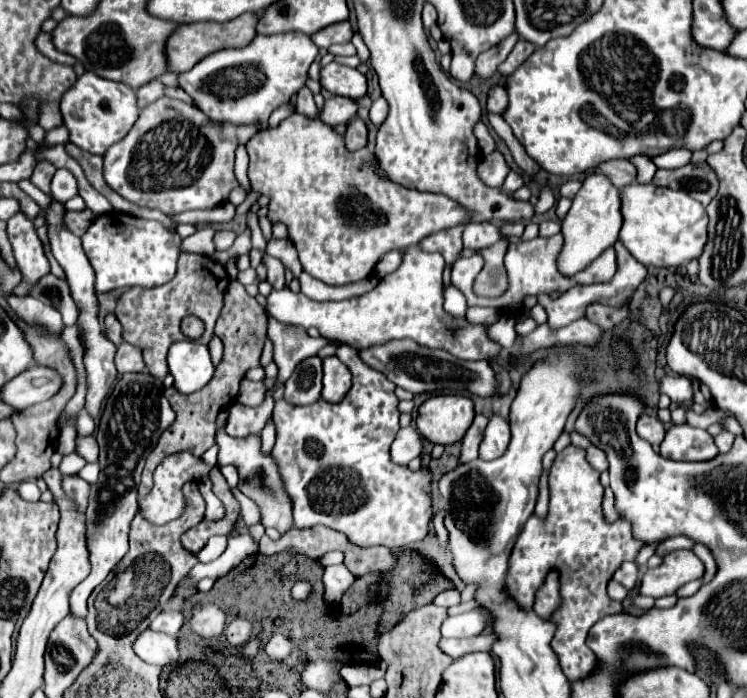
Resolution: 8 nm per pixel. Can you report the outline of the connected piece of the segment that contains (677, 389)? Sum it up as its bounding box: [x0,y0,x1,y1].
[659,375,693,403]

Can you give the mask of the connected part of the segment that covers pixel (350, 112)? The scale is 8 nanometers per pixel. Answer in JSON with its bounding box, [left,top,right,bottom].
[319,97,357,127]

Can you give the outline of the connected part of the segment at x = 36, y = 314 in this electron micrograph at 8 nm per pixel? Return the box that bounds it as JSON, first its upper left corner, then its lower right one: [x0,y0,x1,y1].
[9,295,63,333]

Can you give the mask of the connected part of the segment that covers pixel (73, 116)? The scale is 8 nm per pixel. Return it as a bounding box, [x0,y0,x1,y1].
[61,73,139,155]

